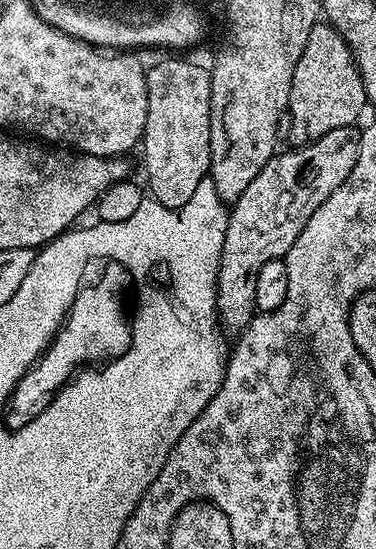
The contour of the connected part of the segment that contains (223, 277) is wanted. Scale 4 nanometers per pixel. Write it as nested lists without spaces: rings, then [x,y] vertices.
[[[347,126],[334,128],[334,132],[326,132],[326,136],[311,144],[288,148],[285,154],[277,152],[266,168],[246,184],[246,192],[231,203],[216,281],[216,312],[221,327],[229,335],[239,336],[257,313],[254,287],[258,268],[270,264],[270,260],[282,260],[290,248],[294,248],[298,232],[302,232],[306,220],[314,216],[318,204],[322,204],[322,200],[350,176],[354,164],[358,164],[359,147],[360,130]]]

